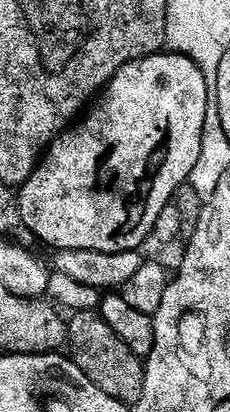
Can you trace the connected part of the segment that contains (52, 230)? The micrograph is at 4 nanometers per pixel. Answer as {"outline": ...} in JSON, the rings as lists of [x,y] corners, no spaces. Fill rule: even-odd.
{"outline":[[[165,55],[148,56],[142,60],[133,60],[129,64],[124,64],[105,85],[99,99],[88,109],[84,119],[74,123],[49,145],[49,151],[42,156],[40,164],[31,174],[29,181],[21,185],[19,189],[21,217],[38,241],[42,240],[43,243],[50,244],[53,250],[66,248],[67,250],[99,250],[100,252],[136,252],[142,247],[140,244],[145,239],[148,241],[152,237],[153,227],[156,225],[159,214],[173,203],[173,197],[176,196],[179,186],[183,186],[192,177],[195,162],[199,162],[199,150],[203,146],[203,126],[207,122],[207,106],[211,103],[211,90],[203,78],[203,70],[200,66],[186,56]]]}

